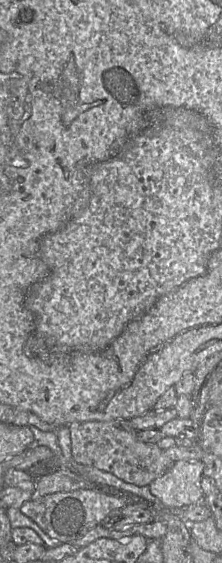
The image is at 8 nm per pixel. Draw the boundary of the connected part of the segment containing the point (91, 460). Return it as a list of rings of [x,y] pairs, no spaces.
[[[127,419],[80,421],[72,422],[67,426],[71,435],[72,457],[76,463],[112,473],[127,483],[139,487],[149,487],[152,481],[162,476],[174,463],[157,444],[144,443],[138,440],[137,430],[132,427]]]

